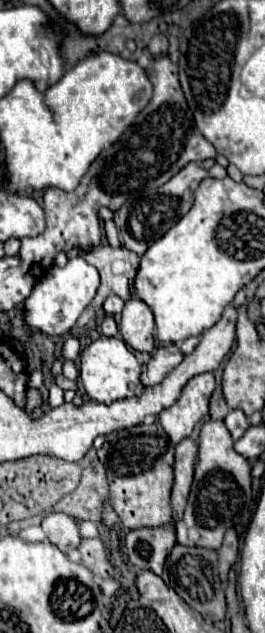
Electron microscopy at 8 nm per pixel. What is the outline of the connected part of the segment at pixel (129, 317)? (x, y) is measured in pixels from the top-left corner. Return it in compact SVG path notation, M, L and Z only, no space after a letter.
M131 298L125 302L125 310L121 316L119 332L123 342L127 342L133 350L151 352L153 350L153 312L141 298Z

